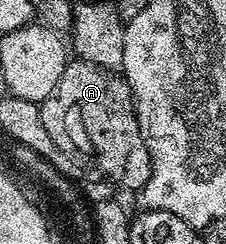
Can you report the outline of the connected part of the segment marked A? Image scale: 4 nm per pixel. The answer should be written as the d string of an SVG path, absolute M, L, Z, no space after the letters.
M79 58L71 59L60 74L60 82L56 82L56 90L40 107L44 130L60 150L92 162L107 181L119 184L118 188L127 193L137 193L146 185L152 162L125 76Z

